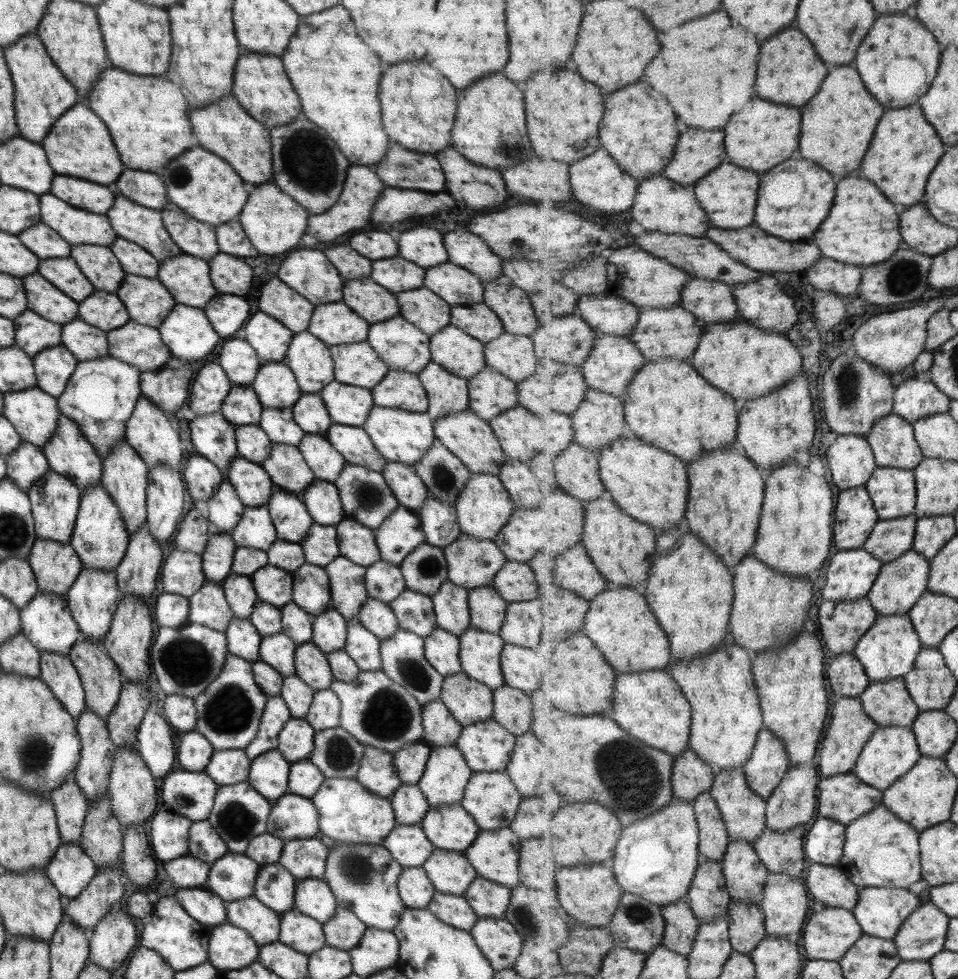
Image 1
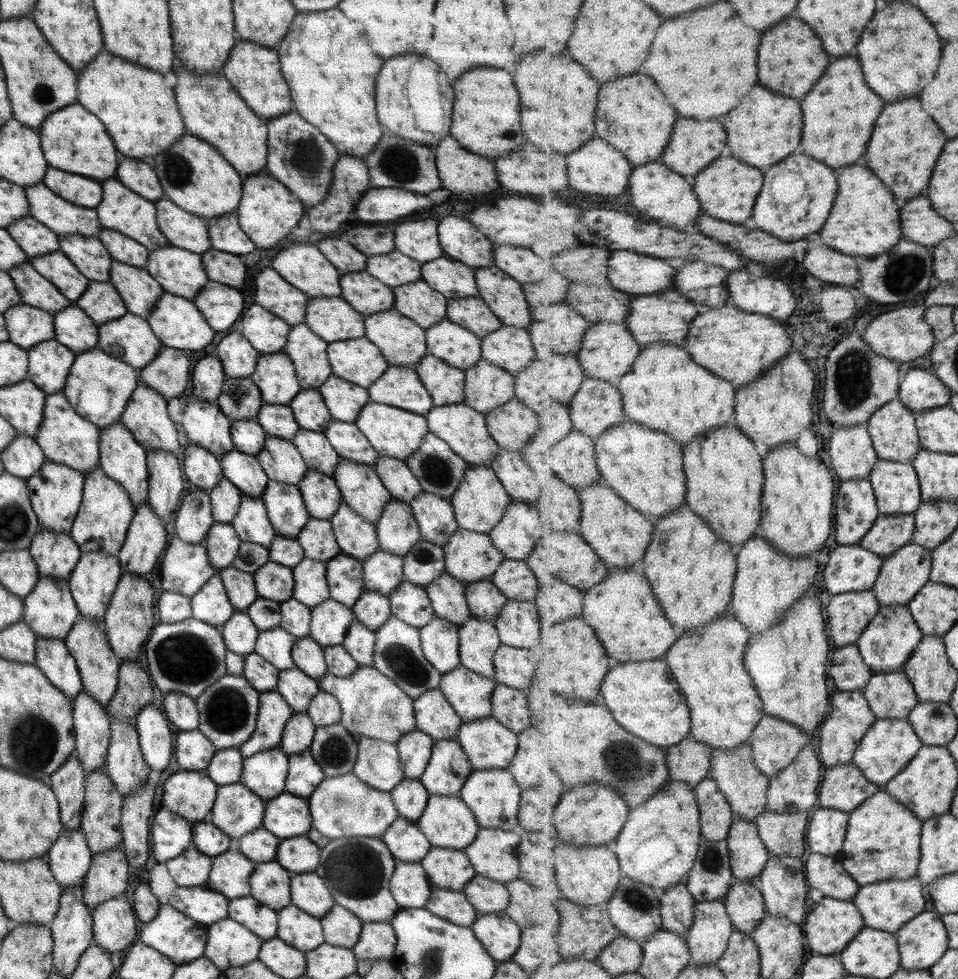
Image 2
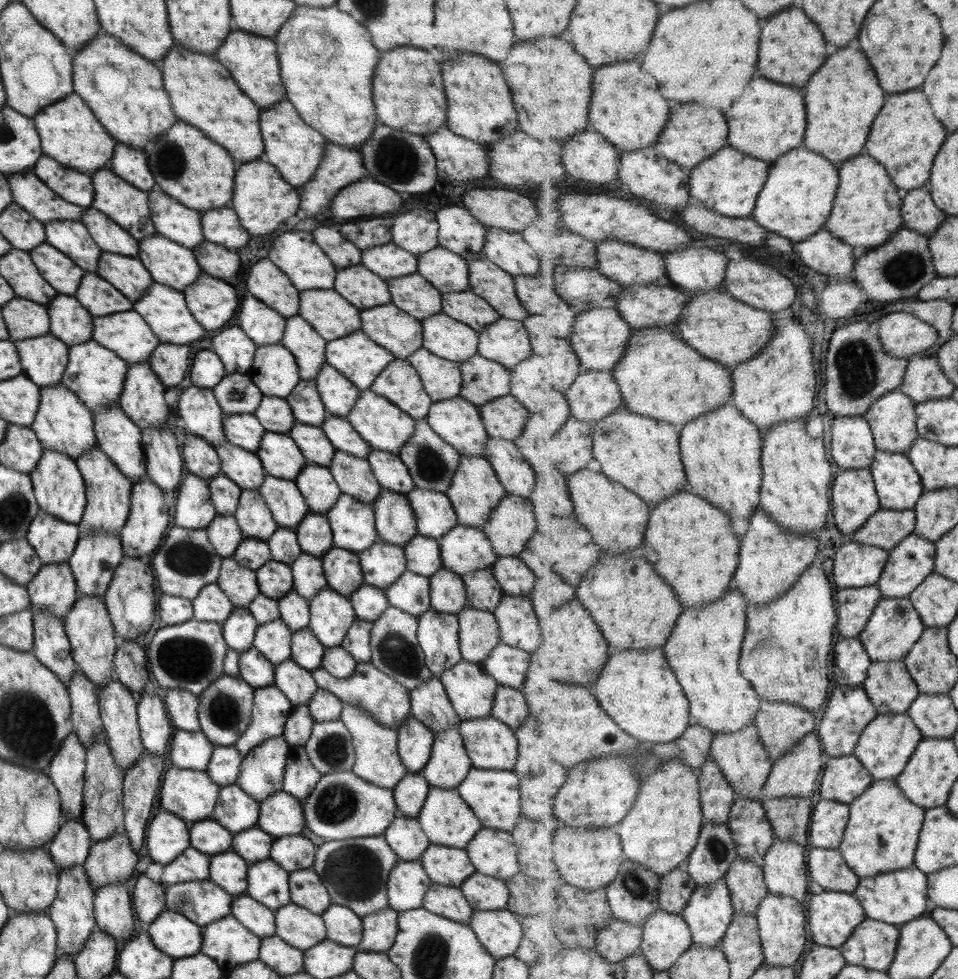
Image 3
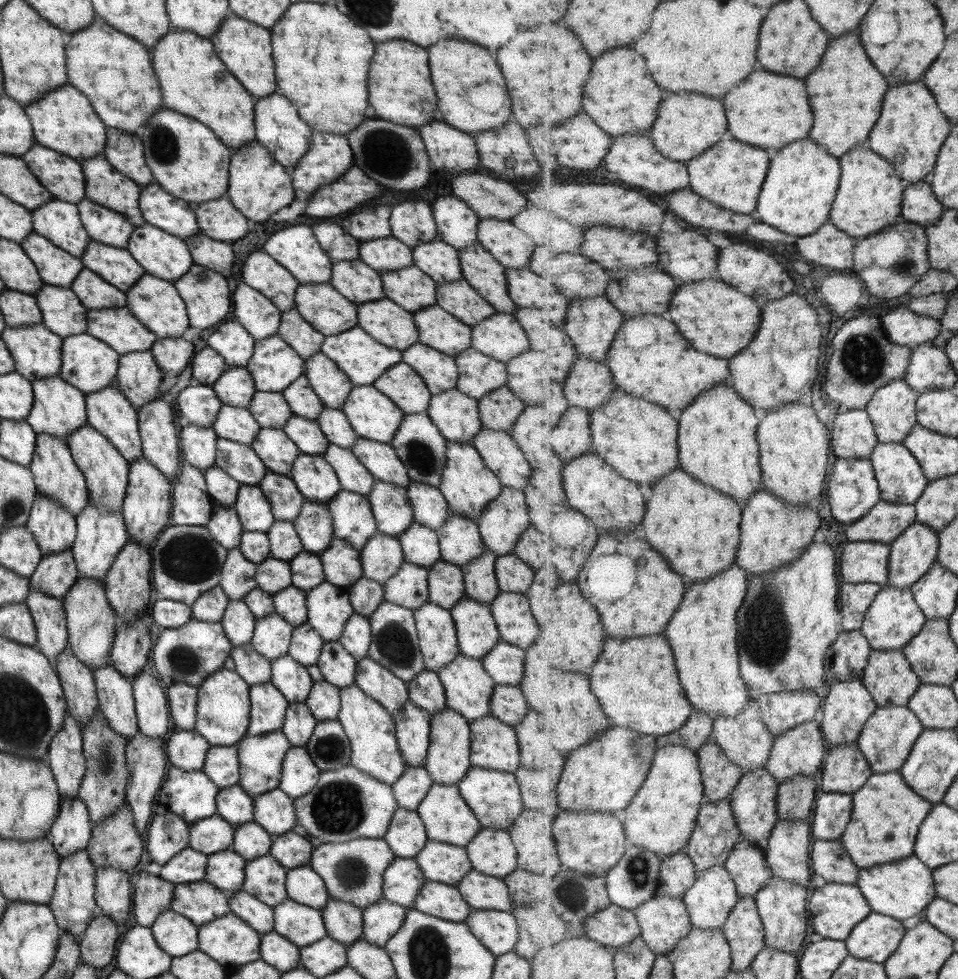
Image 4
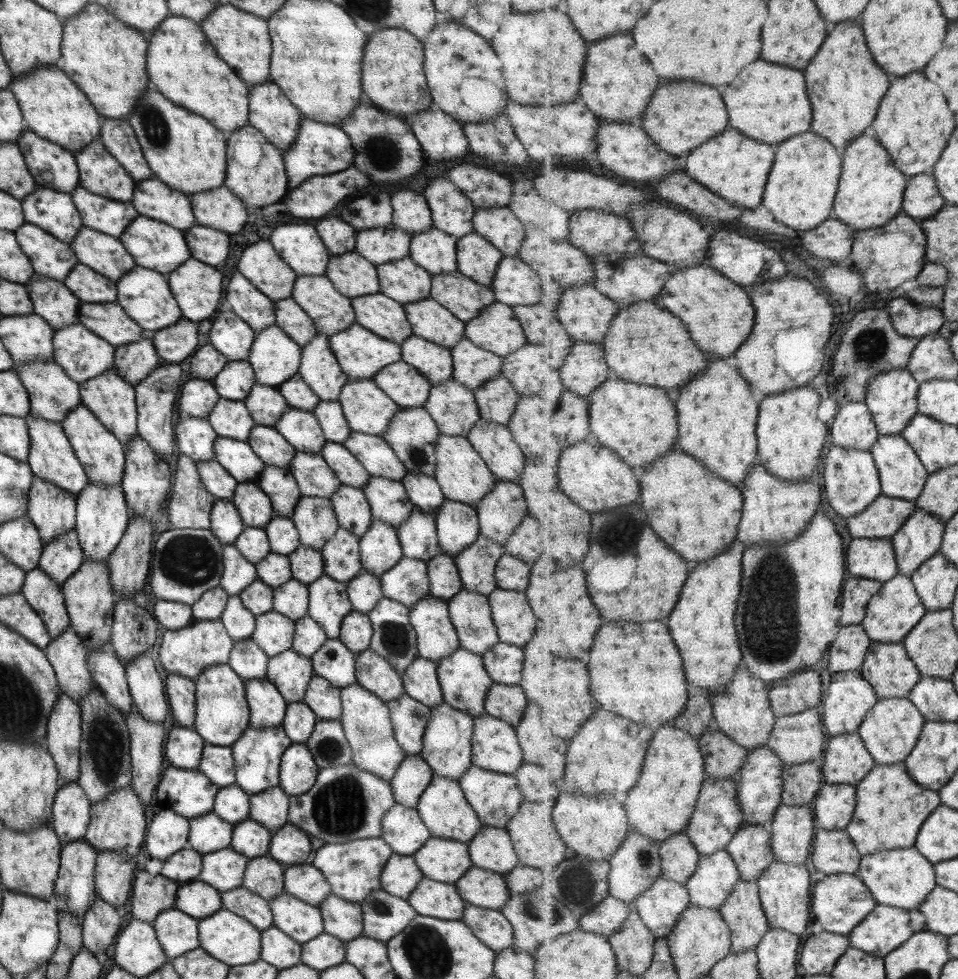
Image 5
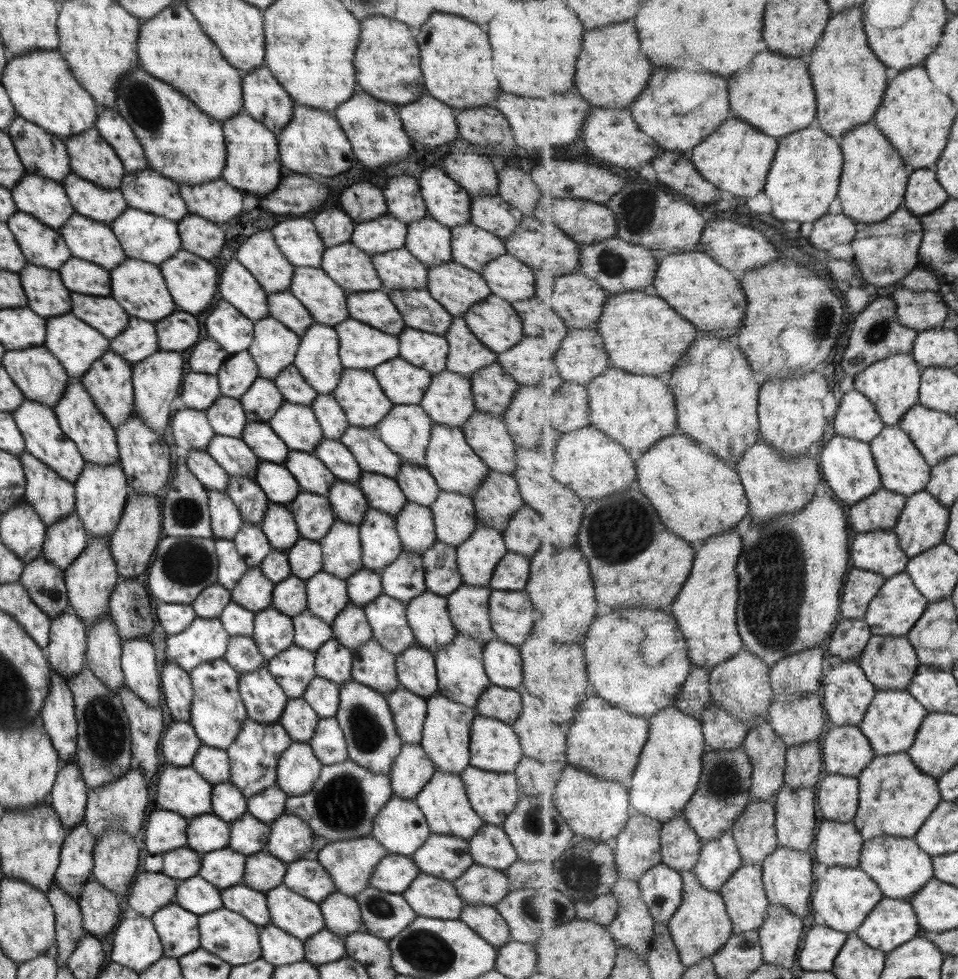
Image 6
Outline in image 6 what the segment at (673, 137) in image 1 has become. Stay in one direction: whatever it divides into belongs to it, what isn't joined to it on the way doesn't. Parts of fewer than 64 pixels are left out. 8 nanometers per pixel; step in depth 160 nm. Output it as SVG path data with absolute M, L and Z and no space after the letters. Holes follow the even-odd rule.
M623 22L617 26L605 26L585 34L585 50L581 52L581 62L577 62L575 90L592 106L630 109L647 88L651 70L653 64L641 50L635 24Z

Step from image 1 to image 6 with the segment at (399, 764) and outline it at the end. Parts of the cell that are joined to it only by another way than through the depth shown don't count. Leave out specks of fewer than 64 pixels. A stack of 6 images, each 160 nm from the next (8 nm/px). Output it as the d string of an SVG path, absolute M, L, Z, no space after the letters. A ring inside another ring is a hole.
M400 686L386 695L385 699L400 741L405 744L419 744L426 715L426 699Z

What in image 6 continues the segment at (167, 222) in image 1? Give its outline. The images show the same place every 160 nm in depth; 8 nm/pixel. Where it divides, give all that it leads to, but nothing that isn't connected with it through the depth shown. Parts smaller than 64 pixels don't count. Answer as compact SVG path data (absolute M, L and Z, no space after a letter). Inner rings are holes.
M151 168L124 173L119 191L129 208L163 217L174 223L188 214L177 184L151 172Z

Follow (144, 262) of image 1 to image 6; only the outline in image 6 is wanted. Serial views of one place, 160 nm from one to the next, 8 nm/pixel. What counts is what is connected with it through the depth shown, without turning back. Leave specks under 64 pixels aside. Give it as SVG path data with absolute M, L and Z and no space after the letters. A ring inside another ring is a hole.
M72 172L61 184L74 212L105 226L110 227L115 218L128 207L119 189L101 188Z

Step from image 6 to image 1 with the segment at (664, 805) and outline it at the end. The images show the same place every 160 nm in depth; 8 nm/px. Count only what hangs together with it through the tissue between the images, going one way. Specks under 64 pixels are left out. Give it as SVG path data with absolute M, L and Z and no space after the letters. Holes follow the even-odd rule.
M674 797L665 809L655 815L625 826L619 845L615 850L615 856L610 858L605 865L613 871L613 874L616 874L616 879L623 891L638 894L641 898L663 907L687 897L697 869L700 868L701 859L700 826L697 822L694 803L681 801L681 798Z

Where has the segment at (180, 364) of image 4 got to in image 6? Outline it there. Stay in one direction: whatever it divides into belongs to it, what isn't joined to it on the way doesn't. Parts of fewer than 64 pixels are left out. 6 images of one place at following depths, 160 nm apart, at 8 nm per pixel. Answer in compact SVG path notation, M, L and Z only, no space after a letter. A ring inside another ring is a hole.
M175 308L173 315L153 323L160 350L187 354L189 349L197 344L199 326L193 317Z

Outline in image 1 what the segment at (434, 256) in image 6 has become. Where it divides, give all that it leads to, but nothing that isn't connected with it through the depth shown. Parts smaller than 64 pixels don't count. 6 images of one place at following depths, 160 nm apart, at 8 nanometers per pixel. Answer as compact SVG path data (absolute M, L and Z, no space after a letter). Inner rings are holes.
M447 262L425 270L423 287L441 298L450 308L483 303L483 284L468 270Z

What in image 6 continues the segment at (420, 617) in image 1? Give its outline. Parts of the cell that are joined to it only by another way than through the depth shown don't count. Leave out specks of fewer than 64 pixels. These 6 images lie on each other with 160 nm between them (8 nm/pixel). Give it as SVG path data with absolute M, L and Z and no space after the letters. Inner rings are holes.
M401 551L381 572L382 594L406 604L426 591L421 556Z

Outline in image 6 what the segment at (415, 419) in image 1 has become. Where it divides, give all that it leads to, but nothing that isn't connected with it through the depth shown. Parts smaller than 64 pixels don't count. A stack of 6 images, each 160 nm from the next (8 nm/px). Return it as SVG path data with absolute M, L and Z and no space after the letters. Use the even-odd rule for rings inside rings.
M344 369L337 386L332 392L333 398L341 407L346 416L348 426L359 427L363 429L373 429L373 427L389 412L394 405L381 392L377 379L371 375L371 372L358 369Z

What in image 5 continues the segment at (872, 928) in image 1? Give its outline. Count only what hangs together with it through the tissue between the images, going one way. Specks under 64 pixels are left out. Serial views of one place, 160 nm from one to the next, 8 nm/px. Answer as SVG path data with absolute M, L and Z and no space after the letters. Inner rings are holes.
M916 847L909 849L883 850L881 853L862 858L857 875L872 891L878 904L897 907L897 909L919 910L936 888L936 867Z

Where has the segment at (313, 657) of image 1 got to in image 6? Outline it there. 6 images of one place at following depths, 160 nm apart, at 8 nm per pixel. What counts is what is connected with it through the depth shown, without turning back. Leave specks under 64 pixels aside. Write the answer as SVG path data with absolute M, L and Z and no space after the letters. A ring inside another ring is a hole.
M307 609L290 617L294 628L292 644L314 653L326 640L332 638L329 624L311 614Z

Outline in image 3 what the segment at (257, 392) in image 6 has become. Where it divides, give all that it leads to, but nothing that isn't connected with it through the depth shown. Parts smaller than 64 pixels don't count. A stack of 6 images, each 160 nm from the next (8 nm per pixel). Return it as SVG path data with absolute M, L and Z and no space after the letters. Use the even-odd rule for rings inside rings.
M262 396L252 414L269 433L288 435L295 423L286 400L273 396Z

